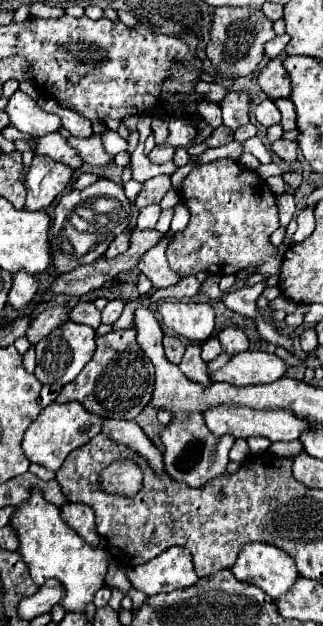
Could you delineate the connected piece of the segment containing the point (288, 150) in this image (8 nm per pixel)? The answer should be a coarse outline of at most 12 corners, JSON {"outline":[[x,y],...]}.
{"outline":[[273,142],[273,152],[285,162],[297,160],[297,144]]}

